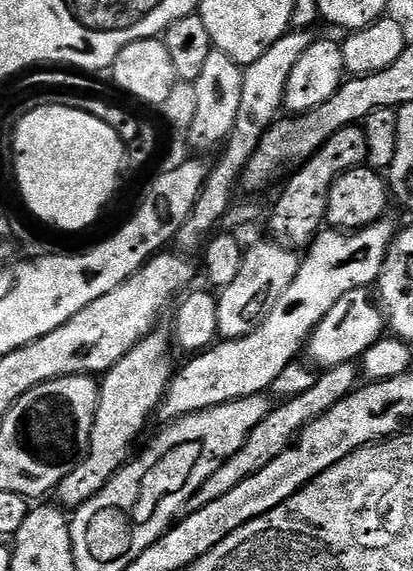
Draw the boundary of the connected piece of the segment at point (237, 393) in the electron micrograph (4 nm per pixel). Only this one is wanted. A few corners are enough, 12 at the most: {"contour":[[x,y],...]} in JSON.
{"contour":[[380,219],[323,231],[256,327],[192,356],[157,410],[170,423],[266,394],[397,236]]}

